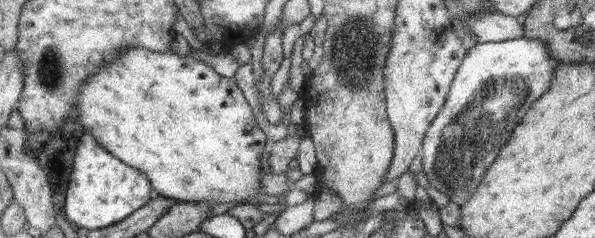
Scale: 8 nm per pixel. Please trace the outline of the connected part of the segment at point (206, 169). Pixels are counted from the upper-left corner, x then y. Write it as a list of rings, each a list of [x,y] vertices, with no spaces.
[[[141,47],[124,49],[116,59],[108,60],[104,67],[100,67],[94,75],[90,75],[84,85],[78,91],[78,103],[76,110],[72,112],[72,120],[80,121],[85,132],[96,137],[105,149],[119,157],[121,161],[131,165],[132,168],[139,169],[148,180],[152,182],[158,196],[178,200],[178,202],[211,202],[212,204],[248,204],[250,198],[258,196],[260,188],[260,176],[262,176],[262,152],[266,148],[268,136],[258,128],[252,108],[246,102],[246,98],[240,94],[240,88],[234,84],[234,78],[220,76],[210,66],[204,62],[198,62],[188,56],[178,56],[178,54],[150,52]]]

